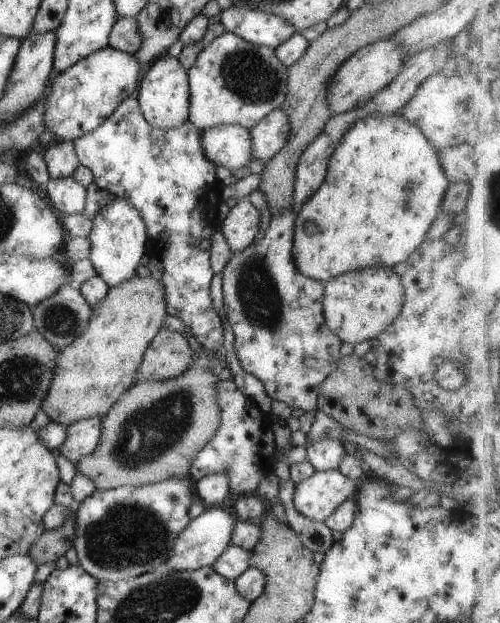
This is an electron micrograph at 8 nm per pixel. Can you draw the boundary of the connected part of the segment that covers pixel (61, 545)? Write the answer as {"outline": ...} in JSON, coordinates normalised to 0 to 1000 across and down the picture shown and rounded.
{"outline":[[[146,804],[138,815],[140,825],[128,835],[128,841],[108,851],[92,849],[60,878],[60,896],[68,897],[74,910],[90,904],[112,907],[116,896],[146,878],[144,870],[148,870],[148,854],[152,854],[152,819],[158,815],[158,806]]]}

